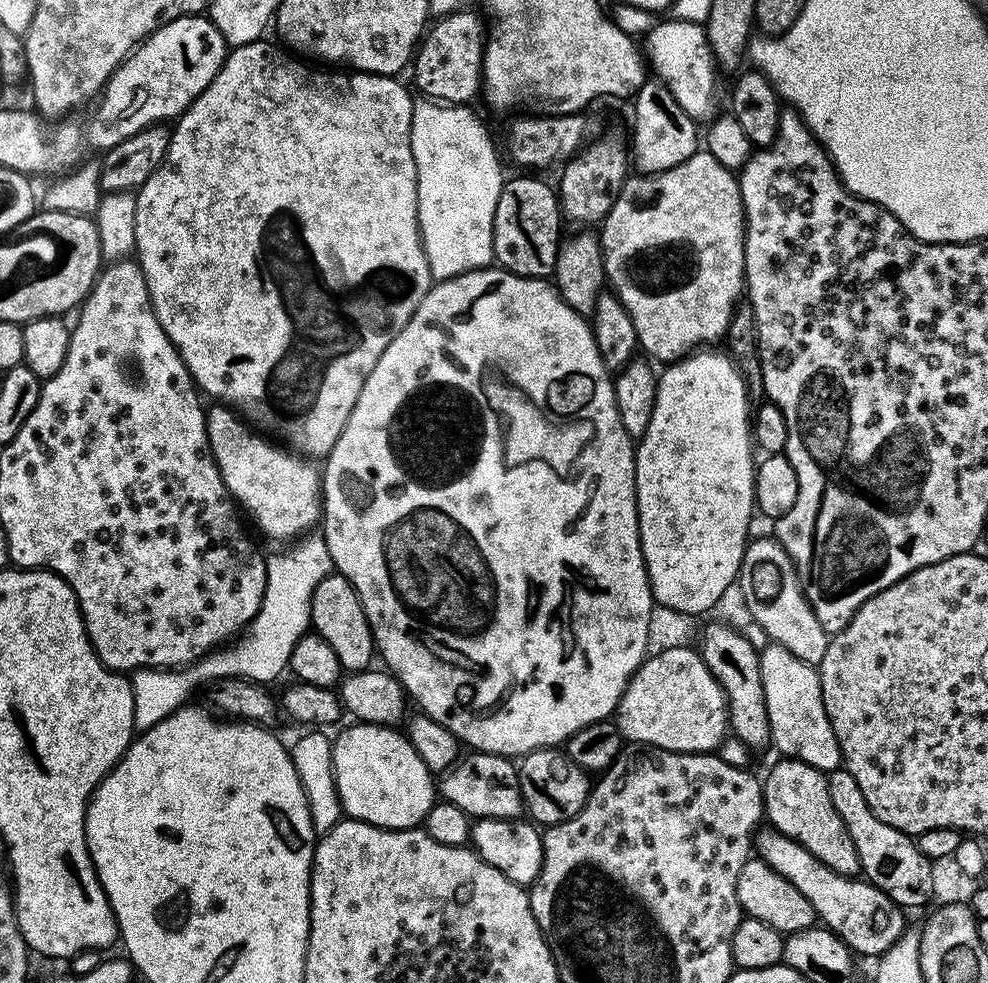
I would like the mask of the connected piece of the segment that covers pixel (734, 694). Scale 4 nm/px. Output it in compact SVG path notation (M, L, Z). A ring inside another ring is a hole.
M712 624L704 632L704 637L698 643L698 651L710 674L722 686L724 697L728 703L728 727L731 735L738 739L750 750L768 748L771 745L770 726L766 714L766 694L762 690L762 670L760 669L760 654L747 641L745 633L740 628L727 628L724 624Z

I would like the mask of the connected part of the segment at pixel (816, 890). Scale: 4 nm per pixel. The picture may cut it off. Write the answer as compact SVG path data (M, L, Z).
M775 830L757 831L754 836L754 848L759 859L765 860L790 886L802 890L802 898L814 906L819 923L836 933L853 953L871 958L879 958L884 955L894 942L906 930L904 924L905 913L882 890L878 890L873 884L869 884L863 878L843 876L830 866L818 862L810 850L806 850L798 842L786 838L786 834Z

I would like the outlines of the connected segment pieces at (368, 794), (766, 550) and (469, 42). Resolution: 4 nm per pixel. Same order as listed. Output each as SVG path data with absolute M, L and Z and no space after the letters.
M359 722L351 726L332 740L332 761L343 815L376 828L403 830L423 825L428 811L437 803L438 788L433 772L418 758L418 750L395 727Z
M753 539L744 549L744 557L740 563L738 589L744 595L744 604L753 621L762 626L769 641L786 646L790 654L819 666L822 654L826 654L826 646L830 633L818 622L814 610L800 590L800 581L796 578L796 568L792 559L786 554L780 541Z
M465 10L439 17L435 21L436 25L432 24L419 41L414 52L414 66L416 64L415 91L420 91L421 97L446 104L468 106L473 103L471 100L475 96L481 95L486 24L474 13L475 11Z

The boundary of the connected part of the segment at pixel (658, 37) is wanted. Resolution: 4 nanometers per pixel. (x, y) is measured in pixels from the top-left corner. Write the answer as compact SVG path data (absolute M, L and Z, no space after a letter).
M668 18L665 24L656 24L642 40L642 48L646 53L647 63L659 80L674 94L674 102L690 114L697 122L708 122L717 115L716 109L716 72L718 65L712 57L708 39L704 33L703 23L691 24L689 20Z

